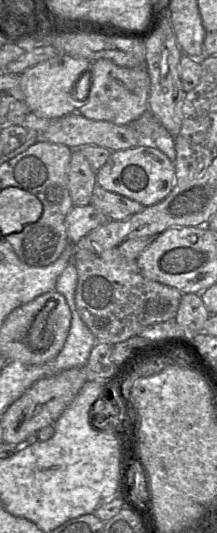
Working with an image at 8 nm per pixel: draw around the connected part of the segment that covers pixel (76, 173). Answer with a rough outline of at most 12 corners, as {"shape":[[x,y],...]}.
{"shape":[[79,149],[68,166],[74,206],[90,204],[96,172]]}

